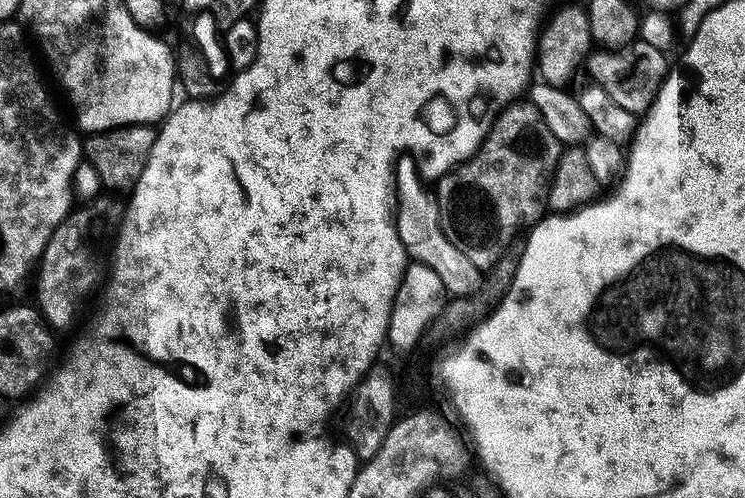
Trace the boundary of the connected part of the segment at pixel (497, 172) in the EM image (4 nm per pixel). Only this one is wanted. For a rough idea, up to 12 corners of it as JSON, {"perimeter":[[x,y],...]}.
{"perimeter":[[502,109],[435,181],[440,229],[481,270],[548,208],[560,140]]}

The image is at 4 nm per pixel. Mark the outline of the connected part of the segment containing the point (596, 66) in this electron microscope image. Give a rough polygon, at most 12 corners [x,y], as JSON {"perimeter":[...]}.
{"perimeter":[[641,38],[588,54],[588,80],[623,110],[651,108],[670,71]]}

